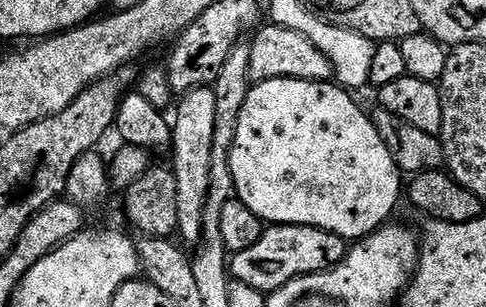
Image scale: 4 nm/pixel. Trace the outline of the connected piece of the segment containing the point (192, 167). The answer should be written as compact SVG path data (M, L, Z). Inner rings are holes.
M196 85L188 89L179 106L179 118L172 127L171 147L174 162L171 169L177 178L177 208L179 225L184 229L198 227L207 204L207 193L211 190L212 146L215 138L215 101L212 87Z

